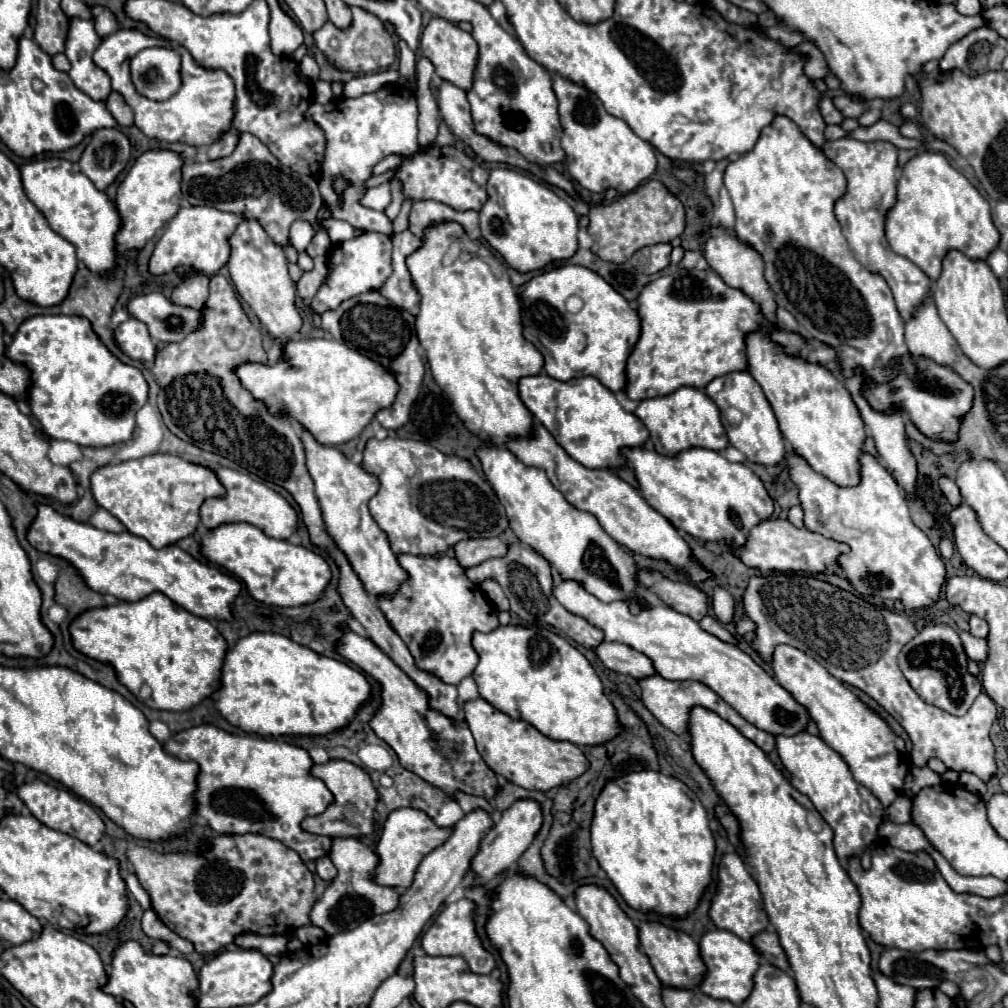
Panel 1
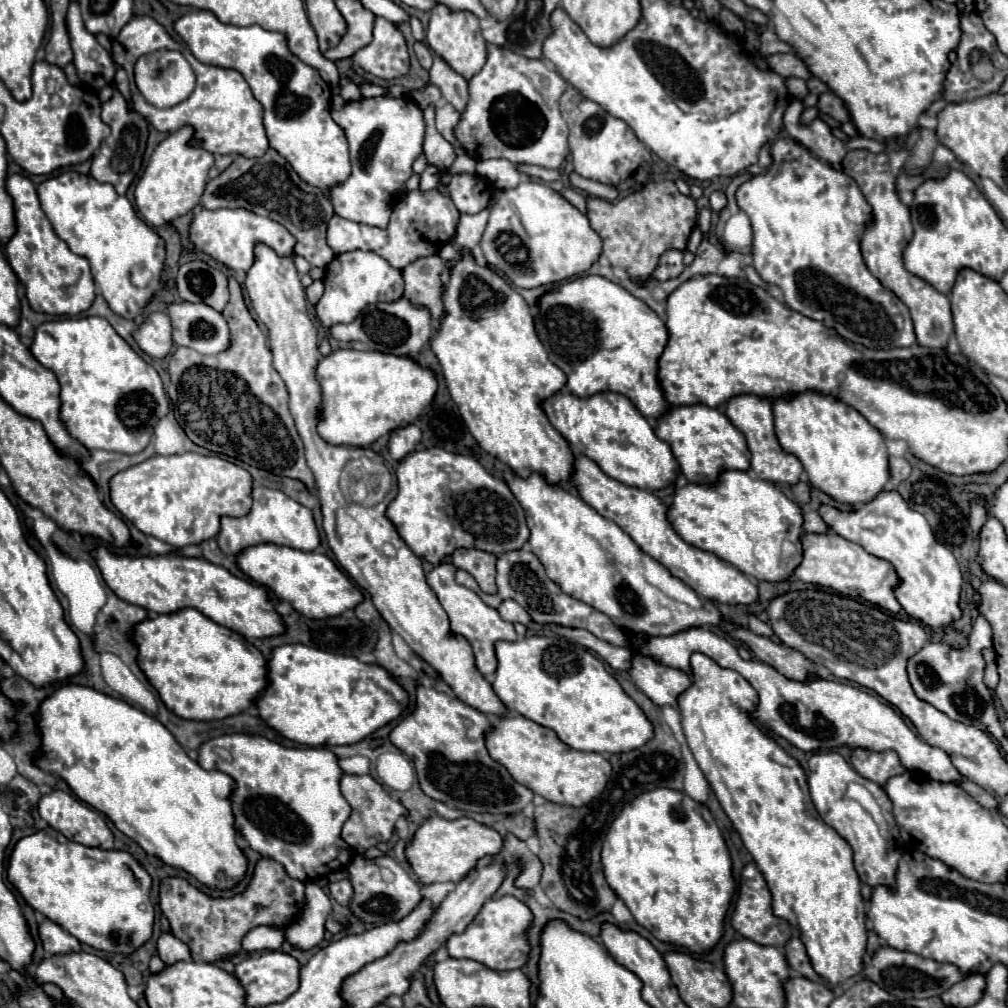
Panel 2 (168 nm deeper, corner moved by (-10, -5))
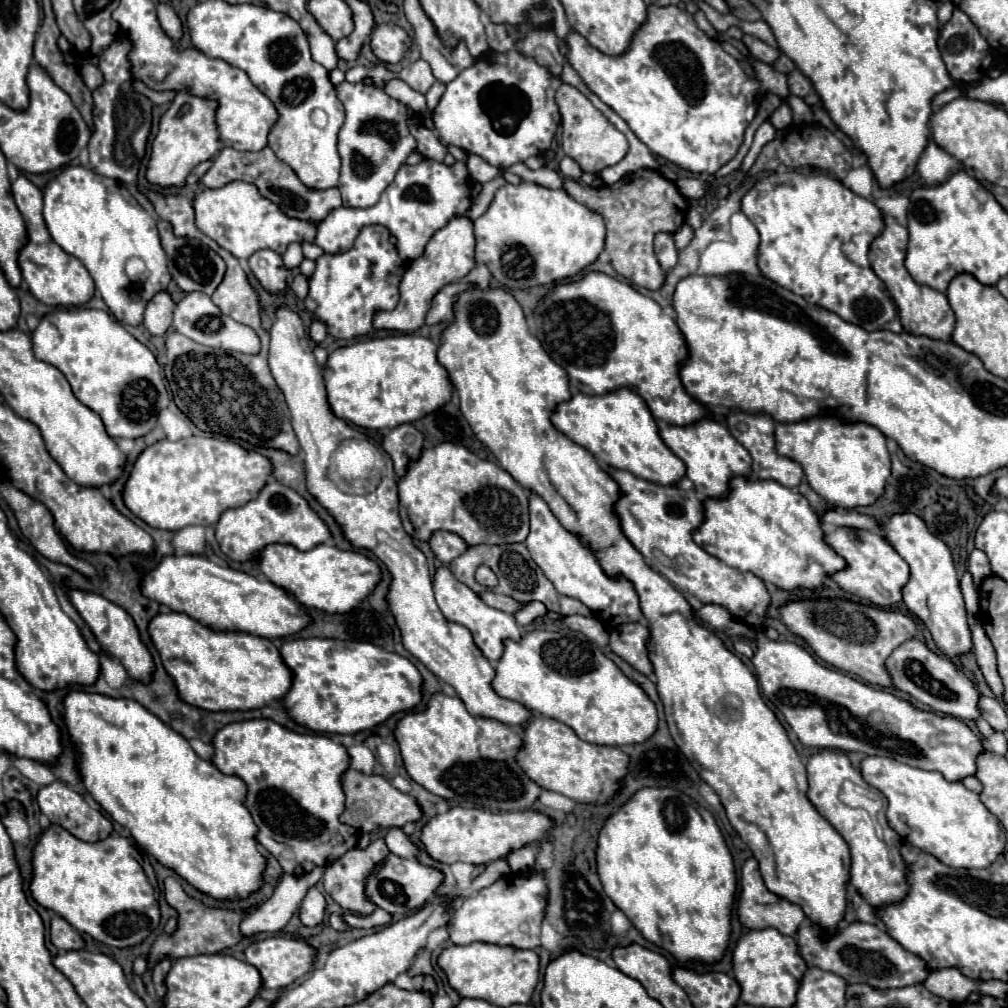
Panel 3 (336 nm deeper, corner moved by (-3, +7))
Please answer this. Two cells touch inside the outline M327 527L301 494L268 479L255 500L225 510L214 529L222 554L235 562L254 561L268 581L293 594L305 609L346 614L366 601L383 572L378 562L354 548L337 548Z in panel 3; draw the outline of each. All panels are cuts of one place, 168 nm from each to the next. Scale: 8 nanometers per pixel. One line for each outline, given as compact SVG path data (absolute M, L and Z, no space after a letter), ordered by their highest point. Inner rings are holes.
M268 479L259 496L237 508L225 510L216 525L215 537L222 554L235 562L256 562L261 552L271 544L288 544L307 551L332 542L331 532L307 499L277 480Z
M333 542L319 544L307 551L288 544L271 544L263 549L255 562L268 581L293 594L305 609L316 609L328 614L352 612L381 582L378 562L354 550L340 550Z

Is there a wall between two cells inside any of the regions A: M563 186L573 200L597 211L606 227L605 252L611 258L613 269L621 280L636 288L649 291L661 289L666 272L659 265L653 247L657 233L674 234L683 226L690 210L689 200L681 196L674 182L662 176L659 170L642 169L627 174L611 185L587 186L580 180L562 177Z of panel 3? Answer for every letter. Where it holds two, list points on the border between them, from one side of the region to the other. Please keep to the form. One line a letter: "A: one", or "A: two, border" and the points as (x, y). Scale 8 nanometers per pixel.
A: one

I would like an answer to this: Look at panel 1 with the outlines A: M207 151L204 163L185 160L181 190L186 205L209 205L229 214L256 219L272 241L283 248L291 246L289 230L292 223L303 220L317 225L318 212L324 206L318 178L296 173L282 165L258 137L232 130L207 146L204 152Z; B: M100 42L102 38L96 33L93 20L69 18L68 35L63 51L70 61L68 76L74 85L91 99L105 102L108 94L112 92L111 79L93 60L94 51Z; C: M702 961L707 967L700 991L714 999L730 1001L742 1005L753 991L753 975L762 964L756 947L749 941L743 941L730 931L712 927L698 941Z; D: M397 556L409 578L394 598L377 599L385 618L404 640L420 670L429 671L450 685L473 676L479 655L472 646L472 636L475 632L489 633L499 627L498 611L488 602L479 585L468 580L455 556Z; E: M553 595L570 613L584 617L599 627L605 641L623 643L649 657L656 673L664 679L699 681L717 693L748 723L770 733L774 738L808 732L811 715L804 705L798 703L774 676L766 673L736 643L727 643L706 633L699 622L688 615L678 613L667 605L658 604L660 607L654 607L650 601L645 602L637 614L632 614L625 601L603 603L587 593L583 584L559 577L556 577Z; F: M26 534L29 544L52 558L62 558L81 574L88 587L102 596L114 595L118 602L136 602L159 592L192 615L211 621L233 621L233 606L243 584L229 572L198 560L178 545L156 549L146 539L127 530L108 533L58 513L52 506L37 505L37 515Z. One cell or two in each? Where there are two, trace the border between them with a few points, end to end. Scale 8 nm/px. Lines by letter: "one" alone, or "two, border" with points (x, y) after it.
A: two, border (239, 133), (232, 152), (219, 158), (205, 159)
B: one
C: one
D: one
E: one
F: one

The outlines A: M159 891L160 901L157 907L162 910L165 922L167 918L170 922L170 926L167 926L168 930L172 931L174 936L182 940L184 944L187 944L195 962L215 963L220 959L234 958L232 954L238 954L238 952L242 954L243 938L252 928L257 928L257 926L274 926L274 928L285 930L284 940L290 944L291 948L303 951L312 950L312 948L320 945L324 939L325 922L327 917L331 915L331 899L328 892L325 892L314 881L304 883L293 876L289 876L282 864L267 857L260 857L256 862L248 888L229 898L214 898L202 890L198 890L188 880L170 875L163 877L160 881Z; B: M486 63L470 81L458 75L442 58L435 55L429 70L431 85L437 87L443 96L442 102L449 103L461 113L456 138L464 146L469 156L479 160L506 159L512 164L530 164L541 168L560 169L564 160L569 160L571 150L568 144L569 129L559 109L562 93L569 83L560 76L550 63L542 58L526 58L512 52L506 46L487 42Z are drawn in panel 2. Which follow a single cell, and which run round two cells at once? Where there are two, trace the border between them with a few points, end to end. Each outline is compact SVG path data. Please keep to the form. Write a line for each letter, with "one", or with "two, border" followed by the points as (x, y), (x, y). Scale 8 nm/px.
A: two, border (306, 883), (304, 906), (301, 909), (300, 916), (295, 922), (284, 929)
B: two, border (468, 81), (467, 90), (469, 97), (461, 113)

